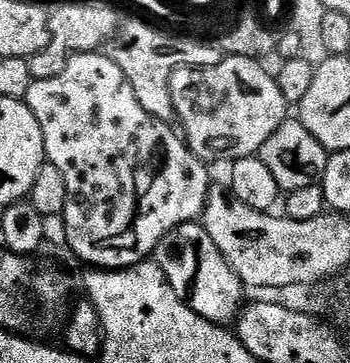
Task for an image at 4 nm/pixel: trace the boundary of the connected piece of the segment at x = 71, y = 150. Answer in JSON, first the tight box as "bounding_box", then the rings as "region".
{"bounding_box":[25,51,213,269],"region":[[[90,51],[70,56],[62,71],[56,71],[53,77],[32,79],[25,101],[33,109],[37,125],[41,125],[47,162],[57,165],[61,177],[65,177],[67,200],[62,216],[67,247],[77,258],[91,263],[87,265],[95,269],[136,267],[154,256],[156,245],[174,227],[194,223],[202,216],[213,187],[207,176],[208,164],[198,159],[180,136],[175,136],[171,123],[163,123],[141,109],[133,85],[105,53]]]}

